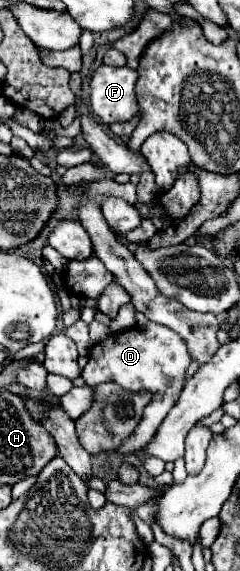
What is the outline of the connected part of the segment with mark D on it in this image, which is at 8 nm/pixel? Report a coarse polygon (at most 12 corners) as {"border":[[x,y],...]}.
{"border":[[145,323],[95,343],[81,377],[151,391],[117,453],[143,449],[191,363],[175,331]]}

